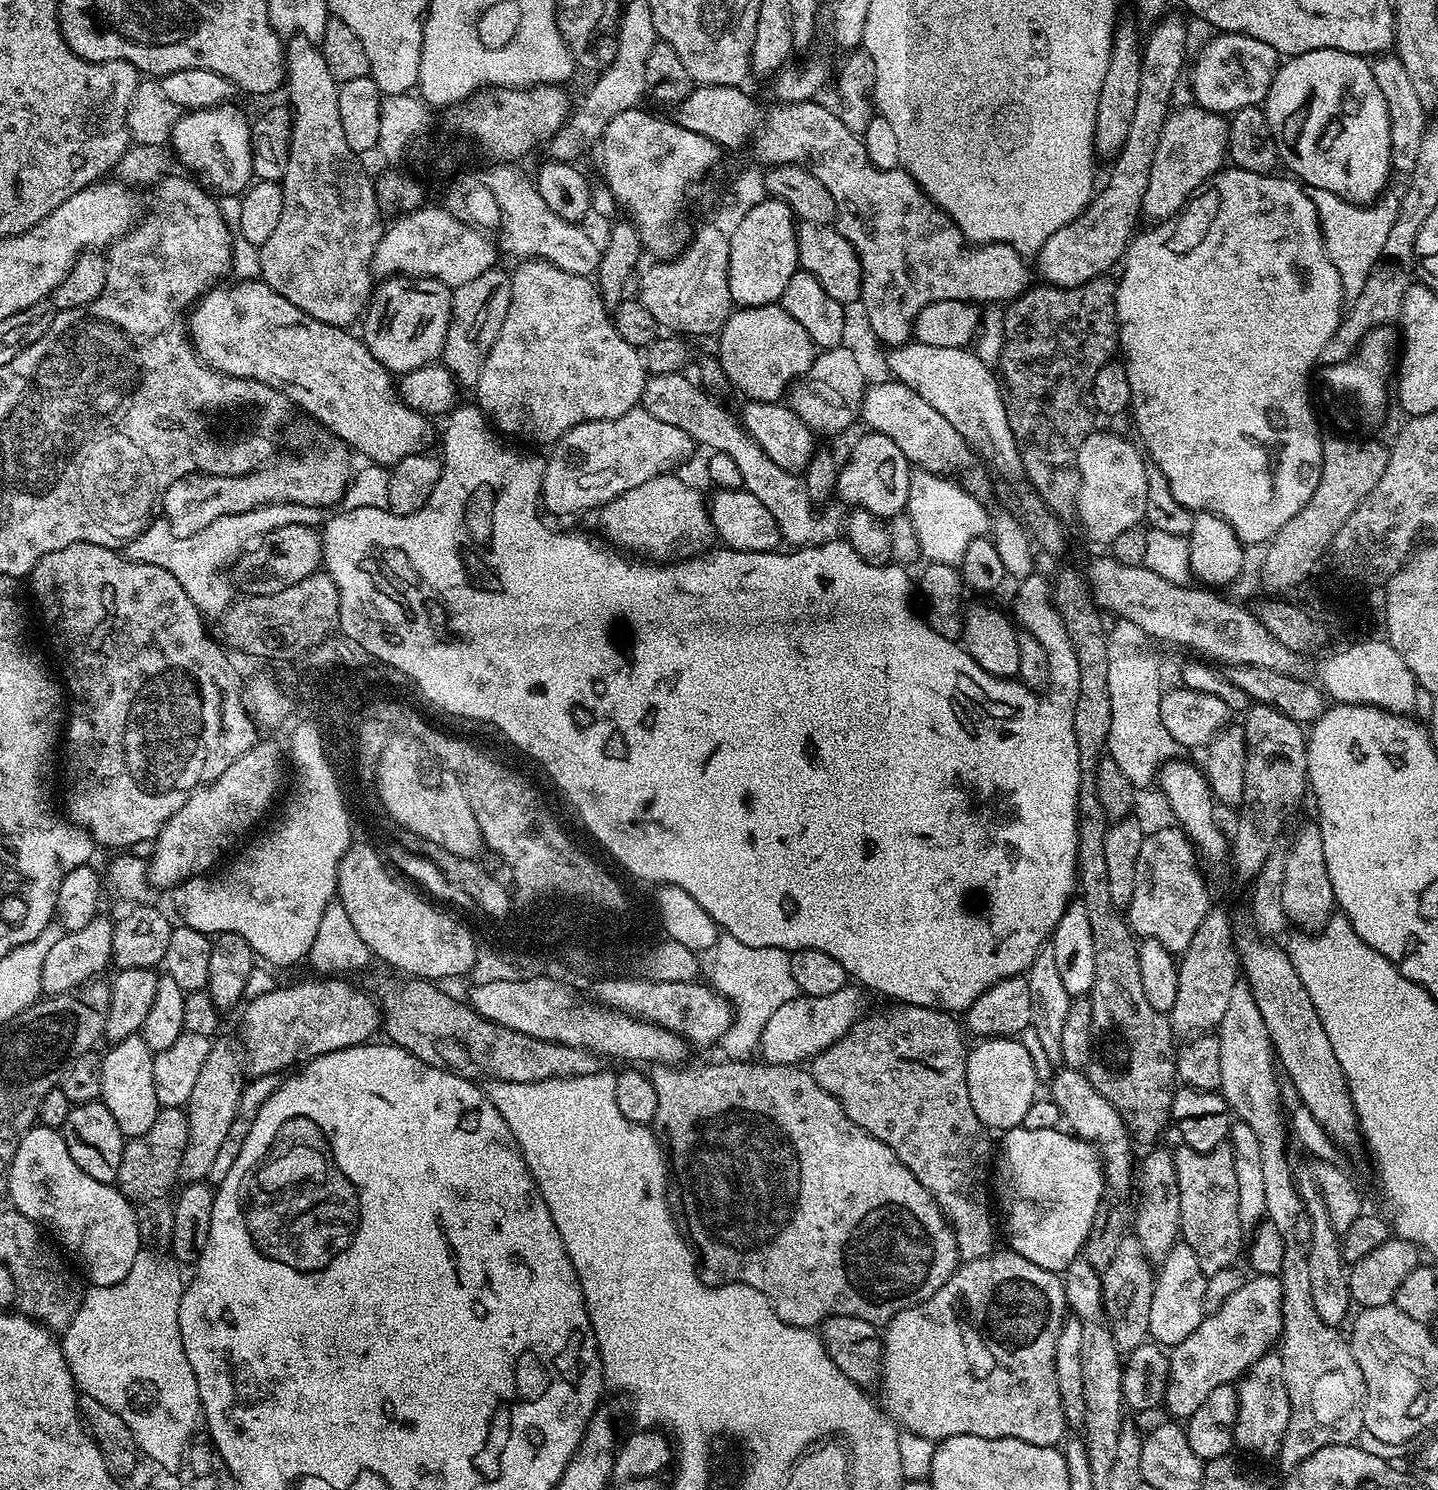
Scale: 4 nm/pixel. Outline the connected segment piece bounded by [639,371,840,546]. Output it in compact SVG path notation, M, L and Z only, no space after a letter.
M683 371L663 372L657 376L649 375L644 382L640 395L639 407L645 408L658 422L666 422L669 426L678 426L678 430L686 430L697 445L700 444L712 452L730 454L734 462L738 462L738 470L742 470L744 488L776 519L776 531L779 539L784 539L788 546L819 546L833 539L840 528L840 516L836 512L812 513L814 501L808 496L805 481L797 473L782 470L778 462L770 462L770 458L758 446L743 425L716 400L711 400L709 393L695 379L687 380Z

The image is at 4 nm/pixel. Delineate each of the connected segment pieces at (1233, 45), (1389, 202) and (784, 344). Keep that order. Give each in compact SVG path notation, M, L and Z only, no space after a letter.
M1221 32L1213 35L1213 40L1200 52L1196 65L1192 68L1192 96L1197 105L1211 112L1231 114L1246 106L1260 106L1268 99L1268 91L1276 77L1276 70L1282 63L1280 53L1258 38L1250 38L1244 32Z
M1308 188L1307 193L1318 210L1324 248L1330 262L1334 262L1334 270L1338 270L1338 278L1342 278L1345 301L1356 300L1358 294L1362 294L1362 286L1366 286L1366 278L1370 278L1374 266L1381 261L1382 246L1386 246L1390 226L1394 226L1394 218L1400 209L1400 196L1384 194L1373 203L1354 204L1338 194L1330 194L1330 190Z
M779 303L759 304L756 308L737 307L720 328L718 339L718 359L725 381L745 392L748 400L779 401L814 359L810 334L806 334L806 330L802 330L802 326L798 326L798 322L794 322Z

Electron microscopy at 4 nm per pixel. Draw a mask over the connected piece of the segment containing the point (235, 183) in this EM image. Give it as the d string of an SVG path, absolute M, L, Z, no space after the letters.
M225 102L223 104L216 105L215 108L193 108L191 110L185 111L183 115L181 115L180 119L176 121L176 125L174 126L174 130L172 131L170 137L171 151L175 154L175 157L179 160L179 163L181 160L181 162L189 168L185 169L187 169L189 173L194 174L195 179L199 181L199 183L203 184L205 188L215 193L217 197L240 196L241 194L248 191L254 180L254 173L252 170L252 125L250 123L249 117L244 117L234 105L235 103Z

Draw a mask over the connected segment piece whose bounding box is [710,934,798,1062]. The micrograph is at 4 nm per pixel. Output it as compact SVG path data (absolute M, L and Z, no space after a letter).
M724 934L716 941L716 945L710 949L712 956L712 980L711 987L715 988L721 996L727 998L734 1005L734 1015L732 1025L724 1031L720 1037L719 1047L724 1047L724 1052L729 1061L744 1062L757 1055L762 1030L766 1022L770 1022L770 1014L778 1010L786 1002L790 1002L798 995L796 983L790 974L789 953L783 948L759 948L758 946L746 946L746 942L738 942L738 938Z

